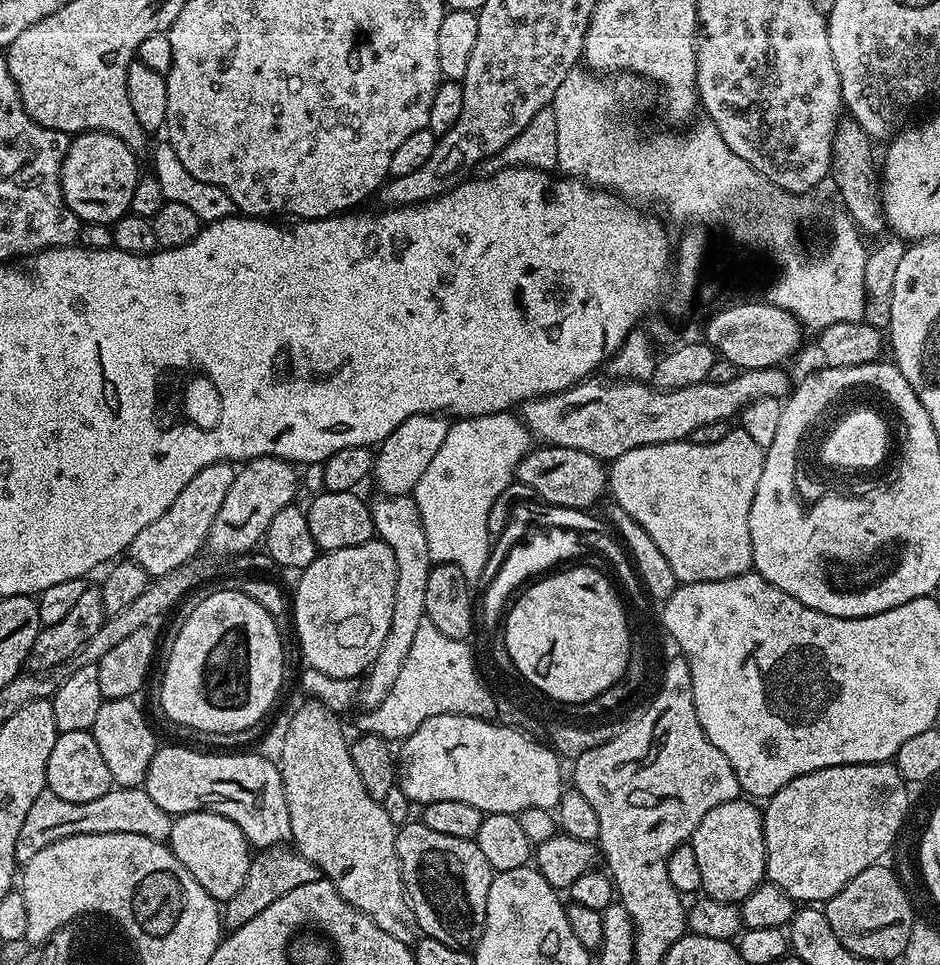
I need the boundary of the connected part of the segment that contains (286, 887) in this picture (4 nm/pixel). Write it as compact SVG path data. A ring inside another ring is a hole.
M277 846L275 848L262 848L253 855L250 862L250 870L246 870L246 878L242 881L242 887L234 893L222 908L222 924L225 929L241 928L250 918L262 914L266 906L278 902L290 890L298 890L298 886L306 886L306 882L318 882L322 879L322 873L314 862L310 862L296 851L292 846Z

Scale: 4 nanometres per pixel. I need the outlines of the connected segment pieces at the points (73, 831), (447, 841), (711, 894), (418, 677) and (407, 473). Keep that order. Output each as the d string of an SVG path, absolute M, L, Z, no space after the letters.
M114 786L109 792L102 794L102 798L94 798L94 802L65 802L58 798L58 794L45 790L30 805L30 811L22 822L16 858L17 861L26 862L34 858L38 850L46 850L46 846L78 834L142 834L151 840L164 842L170 834L172 822L173 817L162 810L162 806L158 806L158 802L154 802L154 798L150 798L143 787Z
M409 822L397 831L396 849L404 889L421 933L451 948L471 949L484 933L486 894L494 875L475 840L450 838L423 822Z
M737 798L714 806L690 841L694 858L698 858L698 874L702 874L702 892L709 900L739 905L765 879L766 846L764 817L748 798Z
M425 623L418 626L418 634L410 646L410 654L406 654L406 662L402 662L402 670L398 679L394 681L394 690L386 694L386 698L377 708L365 711L364 717L360 720L361 733L372 732L389 742L403 742L407 736L414 734L426 718L434 718L442 714L454 714L455 716L473 716L479 720L492 720L497 715L494 692L491 687L480 677L476 669L476 660L472 657L471 643L446 638L438 626Z
M440 414L406 418L406 422L398 426L398 430L391 432L379 444L375 453L376 464L372 467L372 476L383 495L407 496L415 489L418 478L426 474L426 466L430 466L434 454L438 454L442 442L446 442L448 425L449 421Z

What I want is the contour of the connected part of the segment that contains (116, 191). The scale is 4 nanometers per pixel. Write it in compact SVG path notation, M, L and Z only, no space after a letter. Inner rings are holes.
M81 132L69 143L60 171L60 185L66 206L90 224L113 225L129 211L134 188L142 177L136 165L137 153L109 132Z

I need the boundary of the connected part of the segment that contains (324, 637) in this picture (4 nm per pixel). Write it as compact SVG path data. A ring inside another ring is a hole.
M373 538L358 546L317 555L316 560L307 564L299 576L296 600L294 596L294 636L297 641L300 639L300 652L308 659L307 667L343 680L352 680L356 675L359 677L367 673L378 650L382 650L382 642L386 642L390 617L394 615L394 550L390 550L383 540Z

